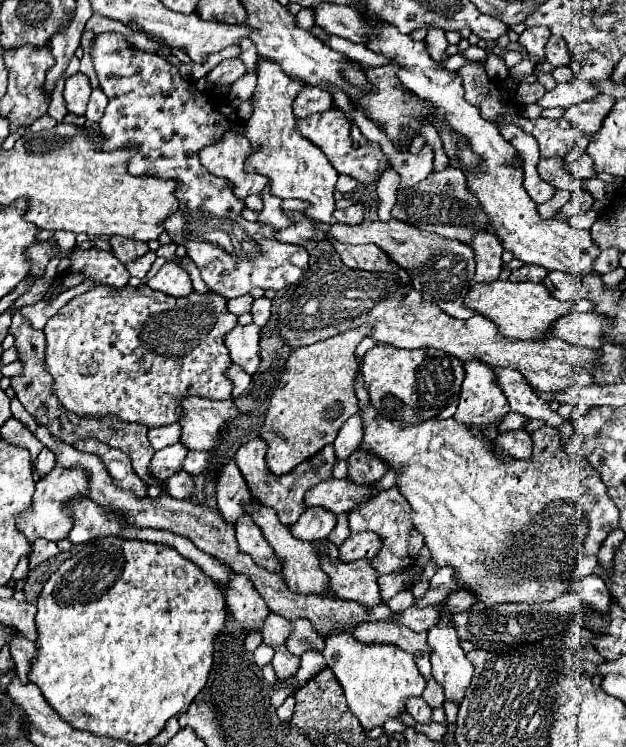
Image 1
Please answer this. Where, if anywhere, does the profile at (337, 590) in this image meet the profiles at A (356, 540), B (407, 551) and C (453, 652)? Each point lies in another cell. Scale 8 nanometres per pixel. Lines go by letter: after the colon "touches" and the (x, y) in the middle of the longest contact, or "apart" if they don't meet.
A: touches (354, 561)
B: touches (374, 569)
C: apart

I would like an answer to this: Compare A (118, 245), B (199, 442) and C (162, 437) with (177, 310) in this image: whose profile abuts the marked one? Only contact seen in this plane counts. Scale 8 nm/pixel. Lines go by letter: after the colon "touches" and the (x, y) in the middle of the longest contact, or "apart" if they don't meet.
A: apart
B: touches (199, 397)
C: touches (162, 425)

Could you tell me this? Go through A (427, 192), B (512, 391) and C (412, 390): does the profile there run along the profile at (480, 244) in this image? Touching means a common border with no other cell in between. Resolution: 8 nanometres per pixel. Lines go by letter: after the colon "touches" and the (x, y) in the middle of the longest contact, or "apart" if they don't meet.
A: touches (481, 230)
B: apart
C: apart

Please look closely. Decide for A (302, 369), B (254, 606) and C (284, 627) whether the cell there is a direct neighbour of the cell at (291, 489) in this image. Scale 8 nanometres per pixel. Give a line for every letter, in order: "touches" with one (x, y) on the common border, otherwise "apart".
A: touches (294, 467)
B: apart
C: apart

